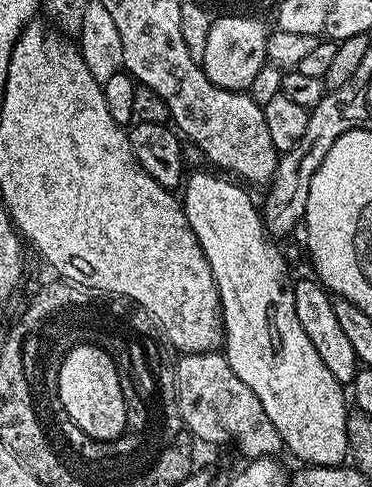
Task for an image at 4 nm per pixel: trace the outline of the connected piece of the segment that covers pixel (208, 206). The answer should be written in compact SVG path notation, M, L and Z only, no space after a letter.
M197 170L193 174L192 171L184 179L185 195L182 193L179 201L185 208L191 232L195 232L199 240L199 248L203 248L203 256L207 258L219 292L223 353L227 364L231 364L231 372L235 372L235 376L239 376L239 380L243 380L243 384L259 396L263 412L267 412L271 424L279 428L282 447L290 450L298 458L298 463L310 466L342 465L349 458L347 424L351 410L347 405L347 394L341 391L344 390L342 383L327 372L327 364L319 360L319 352L315 352L307 332L303 332L303 324L299 324L299 316L295 316L294 283L289 282L290 263L286 262L282 247L277 247L280 245L266 230L258 203L253 203L252 196L248 194L250 191L220 173L212 173Z

